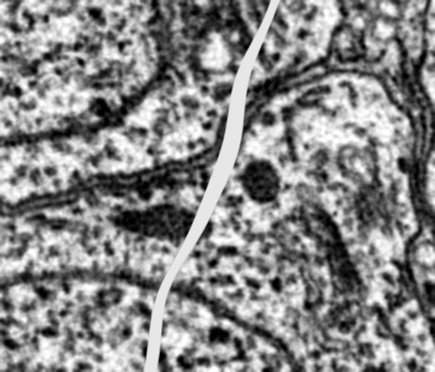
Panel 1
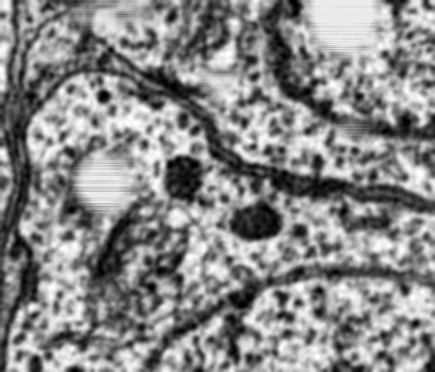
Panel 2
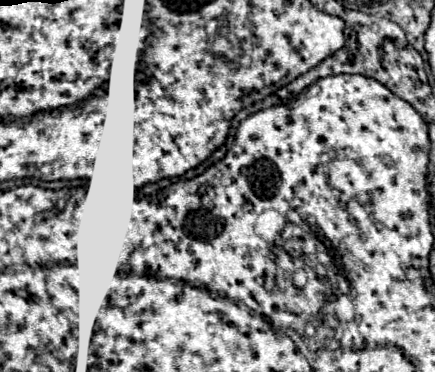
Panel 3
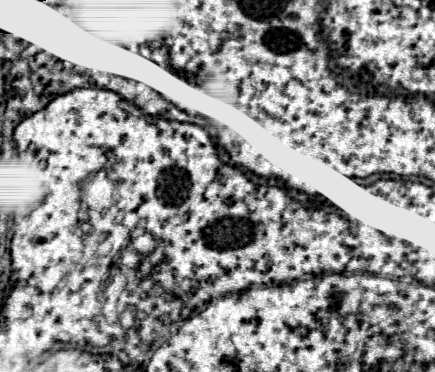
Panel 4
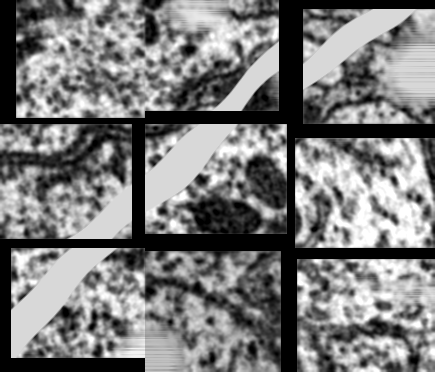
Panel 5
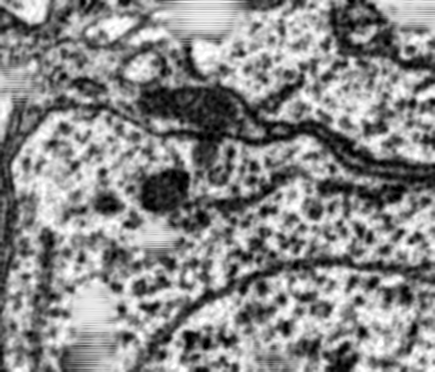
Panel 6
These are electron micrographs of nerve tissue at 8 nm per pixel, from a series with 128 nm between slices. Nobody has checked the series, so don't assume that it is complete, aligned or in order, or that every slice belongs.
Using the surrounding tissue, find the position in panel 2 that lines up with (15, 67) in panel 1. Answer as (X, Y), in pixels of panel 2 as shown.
(408, 69)

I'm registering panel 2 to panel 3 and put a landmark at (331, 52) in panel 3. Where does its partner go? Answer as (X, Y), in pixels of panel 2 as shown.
(111, 50)

